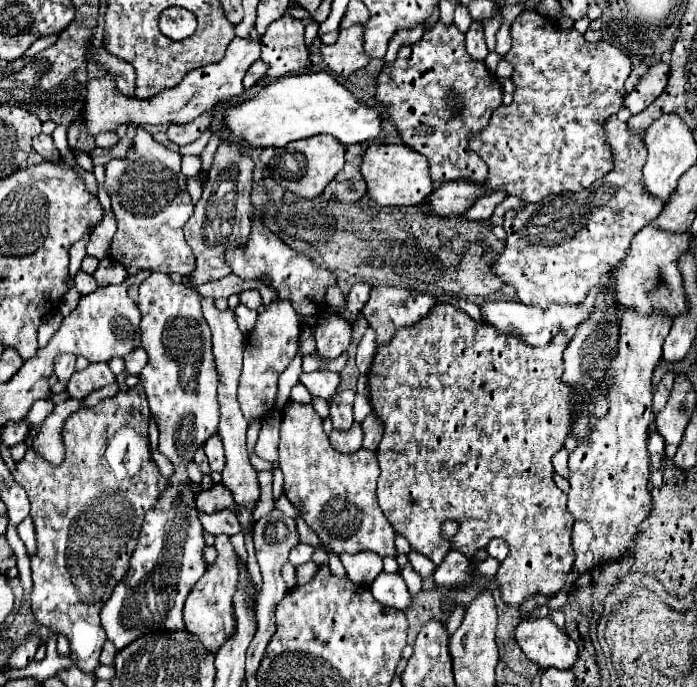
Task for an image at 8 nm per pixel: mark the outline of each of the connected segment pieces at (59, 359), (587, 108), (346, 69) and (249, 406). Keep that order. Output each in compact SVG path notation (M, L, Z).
M60 354L60 356L56 356L56 360L54 360L54 372L56 372L58 380L62 380L62 382L70 380L70 376L74 374L74 362L76 362L76 356L72 356L72 354Z
M524 10L518 14L510 26L510 36L512 48L504 60L514 66L514 100L508 106L500 104L500 108L496 108L496 112L490 116L488 126L468 140L470 148L488 164L486 182L472 184L472 180L452 180L452 184L436 186L428 200L432 214L440 218L448 214L464 214L476 202L476 198L492 192L518 196L524 202L540 202L550 194L582 192L614 168L612 148L608 148L604 136L604 122L612 114L618 114L618 110L624 106L626 80L632 66L630 58L606 40L590 44L574 28L556 28L556 20L544 18L534 10Z
M354 24L340 30L340 38L334 46L322 46L320 54L332 72L348 76L360 68L366 68L370 58L364 52L364 24Z
M272 300L256 320L256 326L250 332L248 346L244 352L244 368L240 374L238 386L238 402L248 422L260 422L268 410L276 404L278 394L278 376L288 368L292 358L298 352L298 336L302 332L302 318L296 314L290 302L286 300Z

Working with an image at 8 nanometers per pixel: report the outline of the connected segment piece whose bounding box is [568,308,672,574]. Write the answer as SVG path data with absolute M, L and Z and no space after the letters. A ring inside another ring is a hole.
M632 308L626 309L621 316L620 348L618 356L610 364L608 374L614 377L614 384L608 390L610 410L606 416L596 418L592 436L588 442L578 444L578 448L570 454L570 492L568 492L568 510L574 516L572 528L572 546L576 552L574 566L580 574L594 570L602 558L618 558L626 554L632 546L634 536L638 534L638 524L646 518L646 510L650 508L650 492L648 492L648 422L652 418L652 372L662 356L662 344L670 332L672 318L664 316L664 312L654 312L648 316L640 316Z

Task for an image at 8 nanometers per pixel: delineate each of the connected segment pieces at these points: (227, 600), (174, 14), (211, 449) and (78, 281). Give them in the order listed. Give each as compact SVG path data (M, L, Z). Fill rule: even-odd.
M224 534L216 536L214 548L218 550L216 562L206 568L204 576L196 582L196 588L192 588L192 592L188 594L188 600L184 604L186 630L196 634L208 652L216 652L228 640L228 636L232 636L232 632L236 630L236 622L234 622L234 614L232 614L232 594L236 592L236 582L238 582L236 580L238 556L236 556L228 536L224 536Z
M168 8L160 16L160 30L175 41L191 36L196 31L197 25L196 16L192 16L192 12L186 8Z
M218 434L210 436L206 442L204 442L204 452L208 456L208 462L210 462L210 468L214 472L222 472L224 470L224 464L226 464L226 458L224 458L224 448L222 448L222 440Z
M82 270L74 276L74 286L76 286L76 290L78 290L82 296L84 296L84 294L92 294L92 292L98 288L96 280L94 280L90 274L82 272Z

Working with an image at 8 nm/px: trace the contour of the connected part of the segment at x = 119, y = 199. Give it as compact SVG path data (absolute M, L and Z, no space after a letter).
M138 128L134 148L124 160L106 164L106 190L112 200L112 212L118 230L110 244L110 258L120 262L128 276L142 270L186 276L194 270L194 254L184 240L184 224L194 212L186 190L186 178L180 172L180 154L170 152L146 130Z

